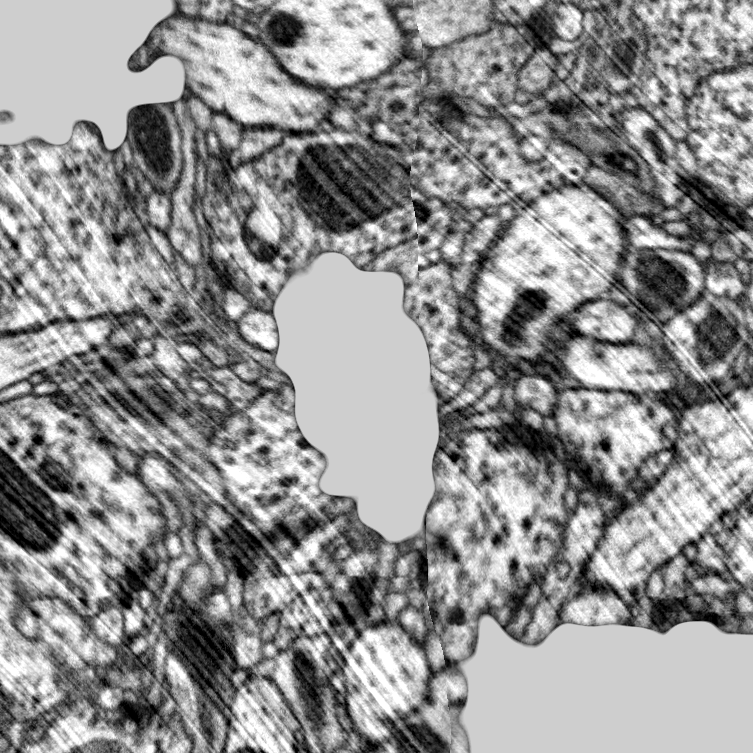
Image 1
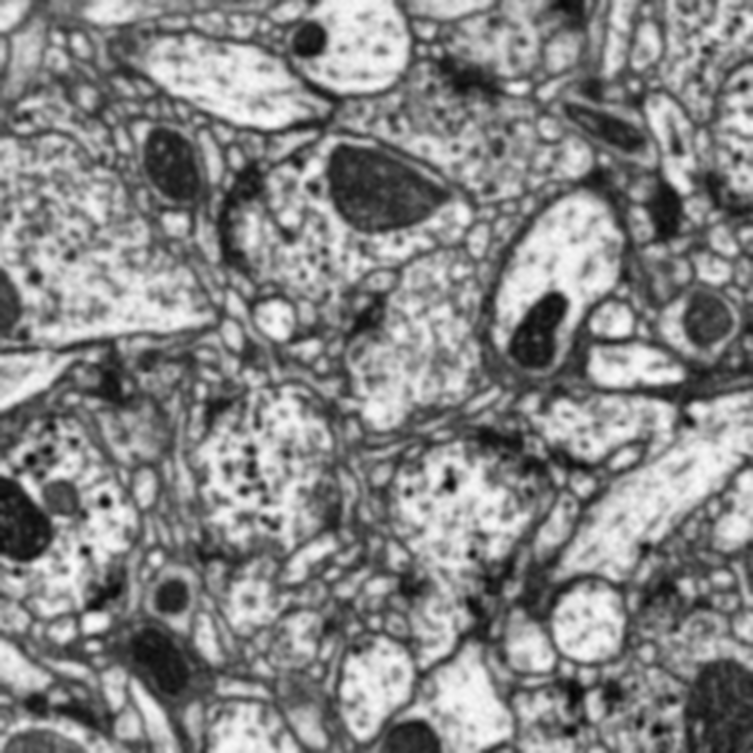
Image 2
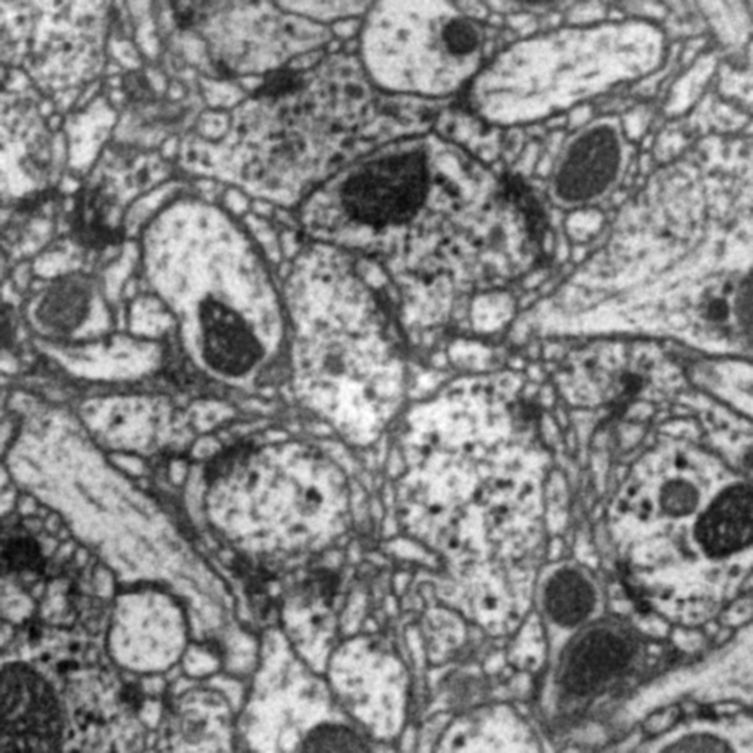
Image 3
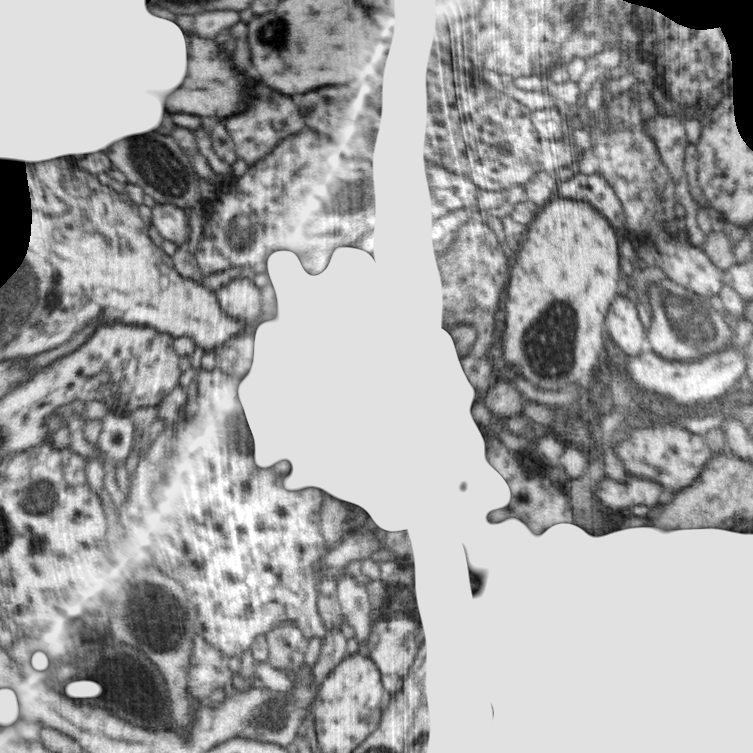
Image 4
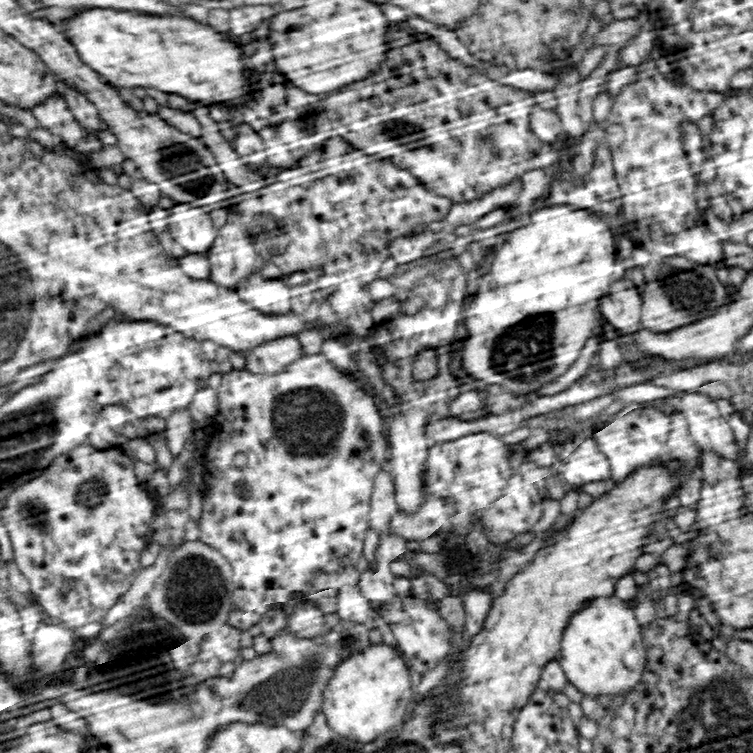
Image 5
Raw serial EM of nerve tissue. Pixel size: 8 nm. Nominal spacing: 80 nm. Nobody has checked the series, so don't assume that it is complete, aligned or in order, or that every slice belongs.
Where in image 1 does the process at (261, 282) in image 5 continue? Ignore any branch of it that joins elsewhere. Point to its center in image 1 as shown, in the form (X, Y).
(259, 329)

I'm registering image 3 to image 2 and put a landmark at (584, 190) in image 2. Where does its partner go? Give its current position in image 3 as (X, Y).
(179, 188)

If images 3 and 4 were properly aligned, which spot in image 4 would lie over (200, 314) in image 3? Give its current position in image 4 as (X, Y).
(579, 310)

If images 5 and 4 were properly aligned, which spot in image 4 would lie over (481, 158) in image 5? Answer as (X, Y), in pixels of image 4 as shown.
(494, 154)

